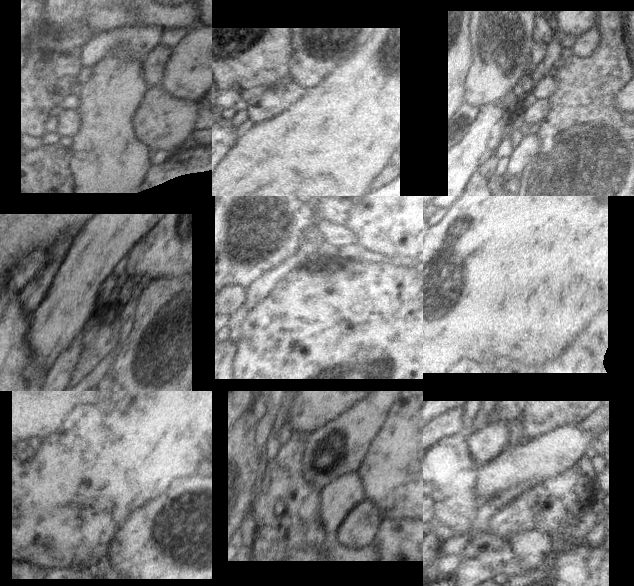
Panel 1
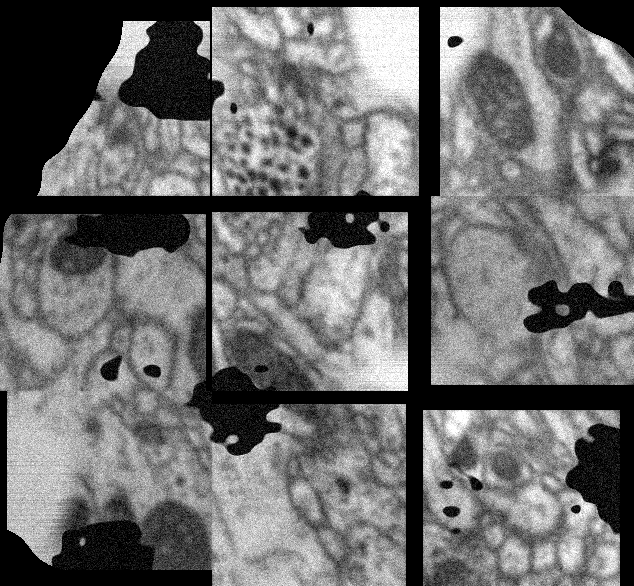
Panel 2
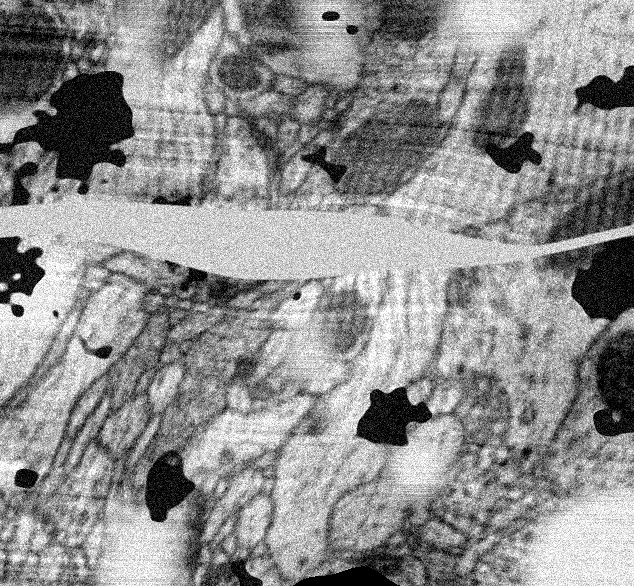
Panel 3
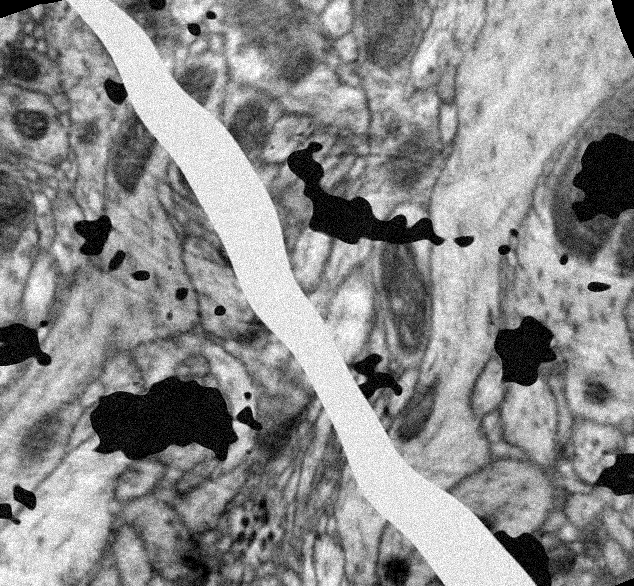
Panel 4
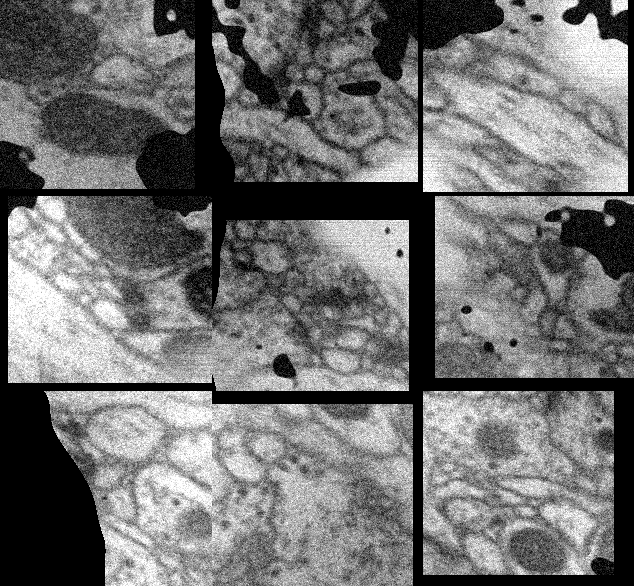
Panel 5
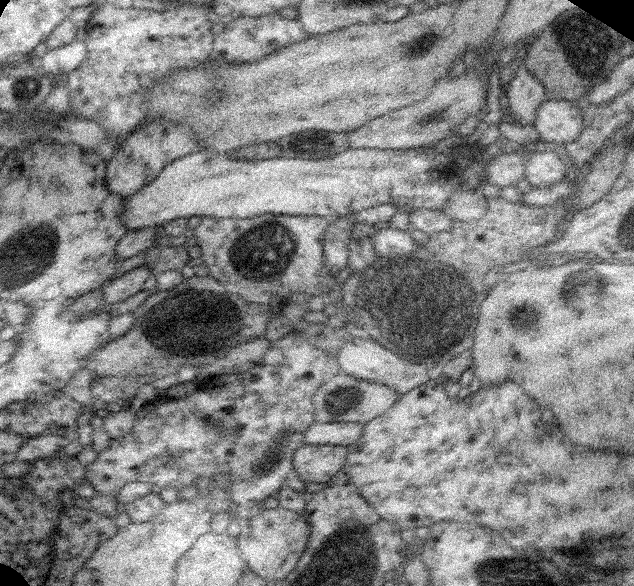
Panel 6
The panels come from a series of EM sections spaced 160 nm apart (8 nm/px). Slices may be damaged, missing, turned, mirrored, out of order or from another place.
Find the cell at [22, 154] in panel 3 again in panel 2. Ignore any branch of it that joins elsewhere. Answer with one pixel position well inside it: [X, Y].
[596, 203]

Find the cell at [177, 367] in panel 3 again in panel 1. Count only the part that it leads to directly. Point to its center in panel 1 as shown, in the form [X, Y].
[486, 444]

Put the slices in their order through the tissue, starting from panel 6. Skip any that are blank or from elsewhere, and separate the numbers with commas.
6, 1, 5, 3, 4, 2

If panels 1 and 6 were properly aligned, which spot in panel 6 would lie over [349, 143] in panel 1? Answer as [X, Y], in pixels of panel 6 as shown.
[283, 105]

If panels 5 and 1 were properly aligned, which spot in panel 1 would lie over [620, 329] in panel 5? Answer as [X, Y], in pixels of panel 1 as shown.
[532, 53]

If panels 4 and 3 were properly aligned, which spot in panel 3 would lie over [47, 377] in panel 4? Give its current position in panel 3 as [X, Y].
[52, 241]

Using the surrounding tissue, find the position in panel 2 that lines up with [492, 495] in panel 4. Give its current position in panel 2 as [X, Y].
[82, 280]

